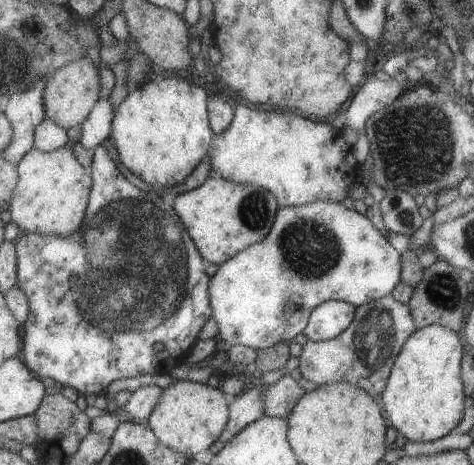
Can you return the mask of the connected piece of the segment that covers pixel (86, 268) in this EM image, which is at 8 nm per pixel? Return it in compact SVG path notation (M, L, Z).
M97 144L94 147L93 160L86 172L93 179L93 187L90 189L85 219L78 231L66 237L29 232L16 243L19 287L27 294L31 308L31 315L23 324L24 348L21 357L40 378L50 377L63 386L73 387L77 393L81 393L85 397L92 393L93 395L105 396L107 385L114 379L135 377L144 373L169 373L169 369L173 369L185 361L186 354L198 339L199 329L212 317L211 306L208 302L210 277L205 273L205 261L197 251L193 240L188 236L187 230L174 209L165 204L157 194L141 192L127 181L115 168L103 144Z

